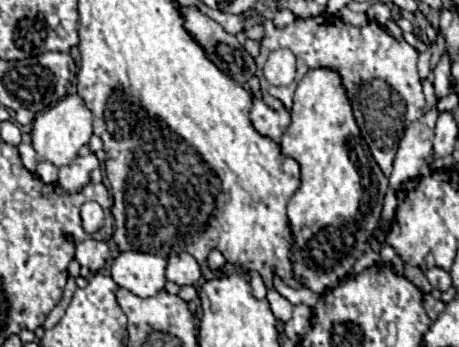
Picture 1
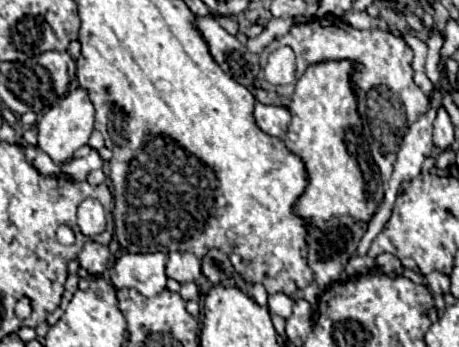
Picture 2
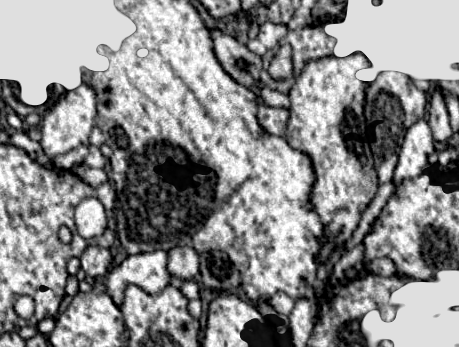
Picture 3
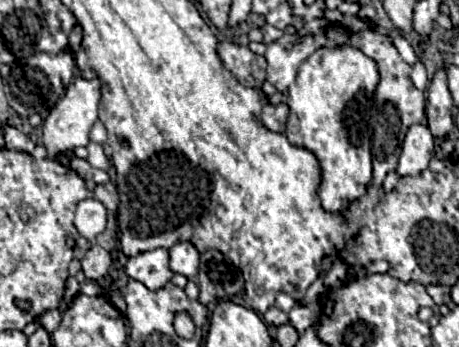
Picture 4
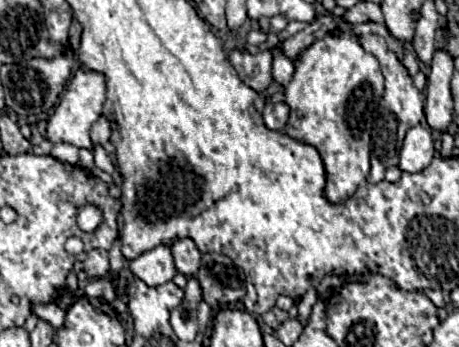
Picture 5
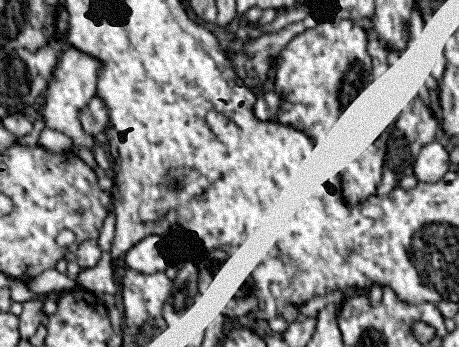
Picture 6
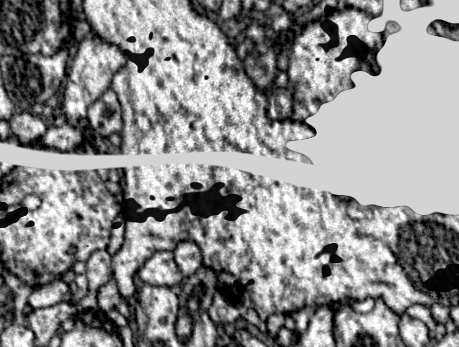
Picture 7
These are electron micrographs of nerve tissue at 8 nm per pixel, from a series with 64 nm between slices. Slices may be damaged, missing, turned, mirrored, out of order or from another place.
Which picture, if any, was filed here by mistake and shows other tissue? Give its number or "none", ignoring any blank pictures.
none

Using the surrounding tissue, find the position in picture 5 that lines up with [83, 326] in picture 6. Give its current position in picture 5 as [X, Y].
[95, 337]

